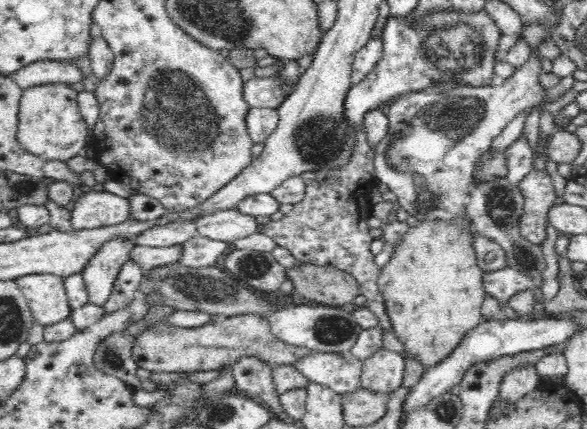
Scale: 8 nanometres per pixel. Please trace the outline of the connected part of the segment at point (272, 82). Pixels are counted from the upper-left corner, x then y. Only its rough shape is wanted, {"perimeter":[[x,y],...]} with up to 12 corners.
{"perimeter":[[279,76],[244,83],[246,102],[254,108],[278,108],[291,92]]}

